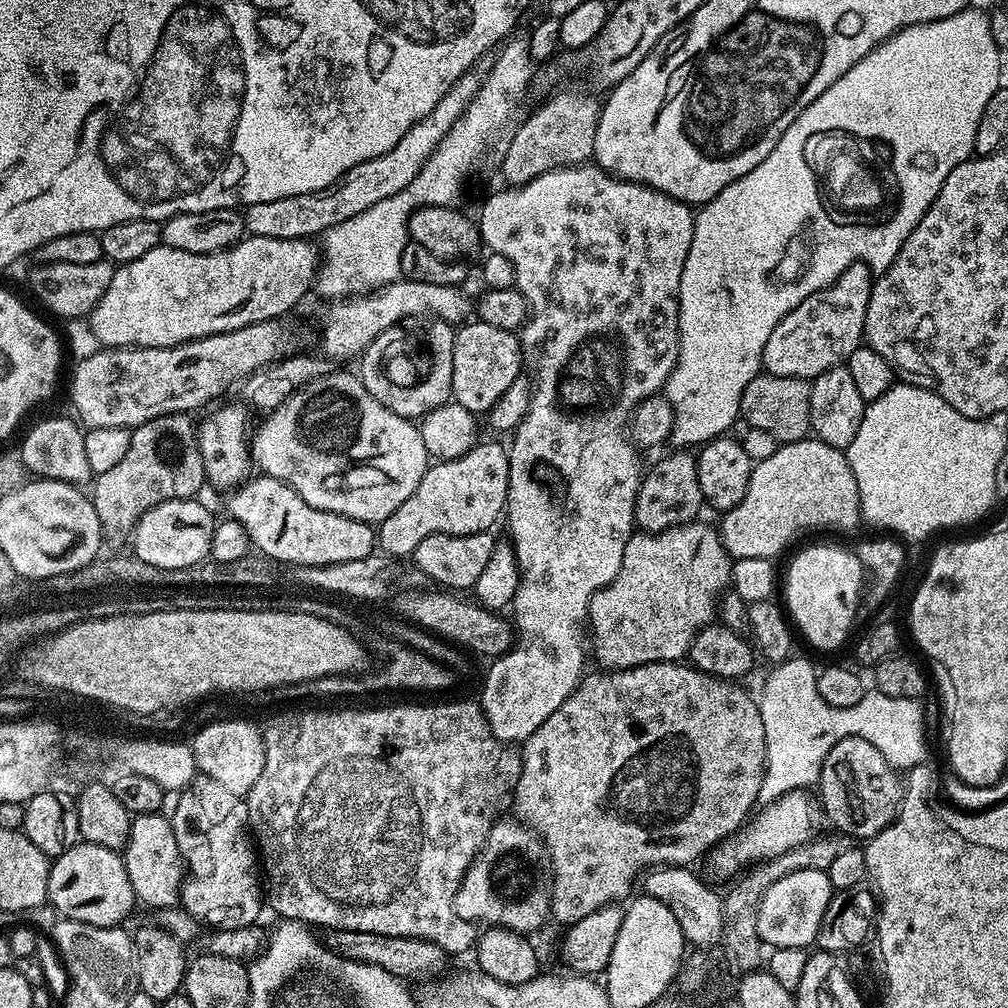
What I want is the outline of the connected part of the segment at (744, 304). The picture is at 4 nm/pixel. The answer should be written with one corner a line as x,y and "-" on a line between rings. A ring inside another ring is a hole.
969,6
963,12
948,16
944,20
931,20
929,24
911,24
909,28
901,28
887,40
877,44
876,48
866,54
838,82
834,82
802,114
790,122
790,126
778,138
774,150
750,170
742,178
730,182
726,190
722,190
710,203
703,205
695,213
694,234
690,242
690,254
686,254
686,262
680,279
680,353
676,359
674,370
668,375
668,383
662,392
667,396
674,412
674,426
670,437
676,446
703,446
709,440
723,437
731,429
733,422
740,416
742,390
750,386
755,376
761,375
762,357
766,338
770,338
770,330
778,326
778,322
794,306
798,306
812,292
817,292
834,283
851,264
866,262
873,273
885,272
892,265
892,259
902,250
902,242
912,232
912,228
926,214
926,210
934,202
942,182
946,182
946,174
954,170
963,160
969,159
974,152
974,134
978,134
978,118
982,118
982,110
986,110
986,102
990,102
990,94
1001,87
1000,80
1001,49
997,48
994,38
990,34
990,22
985,13
980,13
975,6
-
821,220
820,229
812,228
808,232
808,224
816,224

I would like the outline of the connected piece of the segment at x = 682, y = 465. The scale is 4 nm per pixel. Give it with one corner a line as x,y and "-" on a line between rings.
672,450
652,469
643,473
640,489
636,495
637,529
645,532
665,532
667,528
676,528
680,524
695,521
704,504
702,486
698,486
696,456
688,450

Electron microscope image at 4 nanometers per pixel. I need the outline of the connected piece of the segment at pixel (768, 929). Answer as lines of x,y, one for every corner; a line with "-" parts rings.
794,870
764,891
760,908
756,911
758,934
765,945
773,949
805,948
816,944
826,906
832,900
834,889
827,872
822,870

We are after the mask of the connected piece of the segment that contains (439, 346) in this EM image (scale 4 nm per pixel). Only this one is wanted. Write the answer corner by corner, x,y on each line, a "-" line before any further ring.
435,318
400,320
396,327
378,334
359,353
360,381
382,406
394,414
419,418
440,404
449,403
452,394
452,354
454,352
453,325

